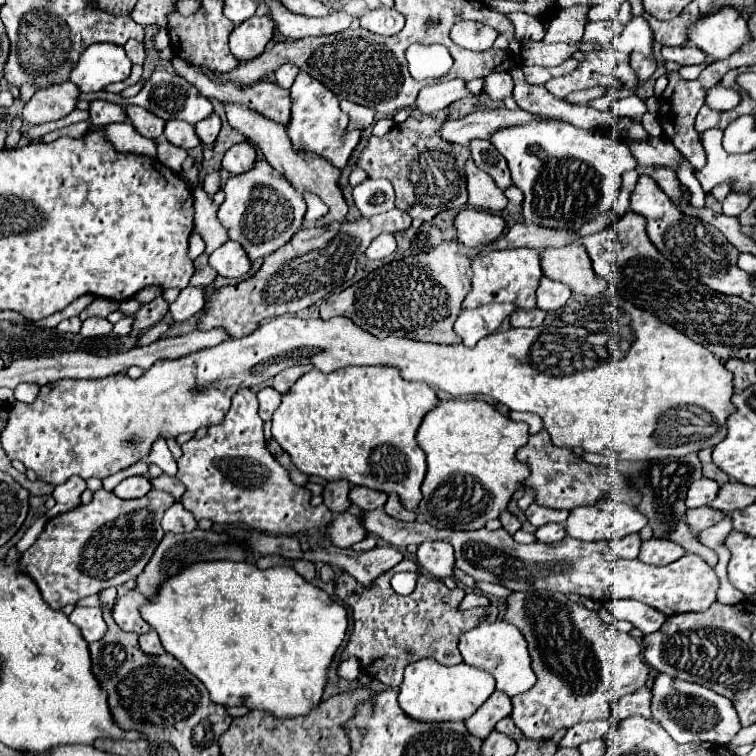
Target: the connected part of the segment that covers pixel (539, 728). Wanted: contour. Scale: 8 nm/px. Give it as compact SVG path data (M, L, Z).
M516 591L506 601L508 611L504 619L508 623L514 623L524 633L532 657L532 667L538 677L532 689L514 697L514 723L526 739L544 741L550 739L556 731L570 729L580 721L610 719L614 701L624 695L636 693L640 687L646 687L650 667L640 657L642 645L634 637L630 637L630 633L620 633L616 625L606 625L596 611L578 605L562 593L548 591Z

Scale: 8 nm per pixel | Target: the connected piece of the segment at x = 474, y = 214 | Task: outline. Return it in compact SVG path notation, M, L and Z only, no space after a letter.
M464 209L454 219L456 239L468 247L486 245L496 241L504 231L504 219L490 211Z

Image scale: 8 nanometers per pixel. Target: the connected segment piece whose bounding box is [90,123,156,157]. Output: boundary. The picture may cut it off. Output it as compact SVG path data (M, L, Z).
M112 123L104 127L92 127L90 131L100 131L100 129L104 131L110 145L116 147L116 151L130 151L130 153L156 157L156 143L136 133L136 127L130 123Z

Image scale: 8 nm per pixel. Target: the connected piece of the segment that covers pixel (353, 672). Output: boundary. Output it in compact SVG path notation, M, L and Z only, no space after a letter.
M348 657L338 667L338 673L340 673L340 677L344 677L348 681L354 681L358 677L358 673L360 673L360 659L358 657Z

